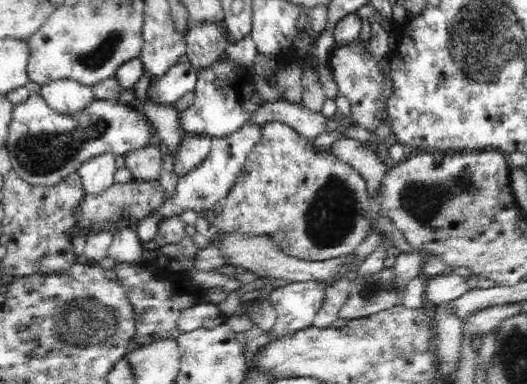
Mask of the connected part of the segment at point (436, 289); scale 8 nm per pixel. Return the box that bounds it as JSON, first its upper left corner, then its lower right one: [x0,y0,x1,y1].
[424,272,470,308]

